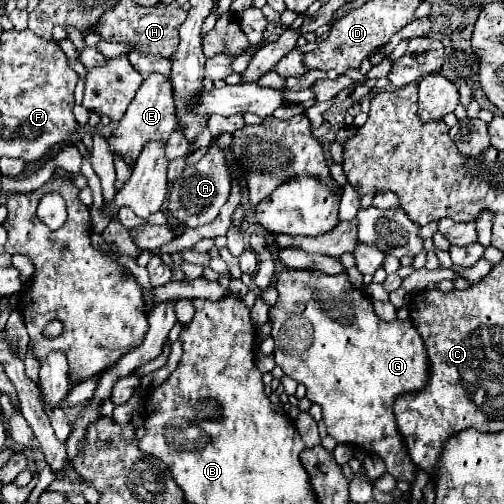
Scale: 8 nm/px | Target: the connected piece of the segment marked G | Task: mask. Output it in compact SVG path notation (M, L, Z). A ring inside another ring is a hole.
M282 269L278 277L272 279L272 283L276 285L278 293L280 293L280 299L278 303L272 307L270 311L270 317L272 317L272 337L276 341L276 349L274 349L274 359L276 359L276 365L282 367L282 371L292 377L294 381L306 385L306 397L312 401L312 403L318 403L322 407L322 415L324 415L324 423L328 427L328 435L332 435L338 443L348 443L348 445L356 445L356 447L362 447L374 455L378 455L384 463L386 463L386 471L390 475L394 475L398 481L414 481L416 479L416 465L414 461L410 459L406 447L404 447L404 441L402 441L402 435L396 427L396 417L394 417L394 401L398 395L404 395L404 393L412 393L412 391L420 391L428 385L428 379L430 379L430 371L428 371L428 353L426 353L426 345L420 337L420 333L416 331L414 323L410 319L406 321L382 321L380 317L376 317L374 309L372 309L372 301L358 289L354 289L348 281L348 275L346 273L338 273L338 275L322 275L322 273L310 273L308 269Z

